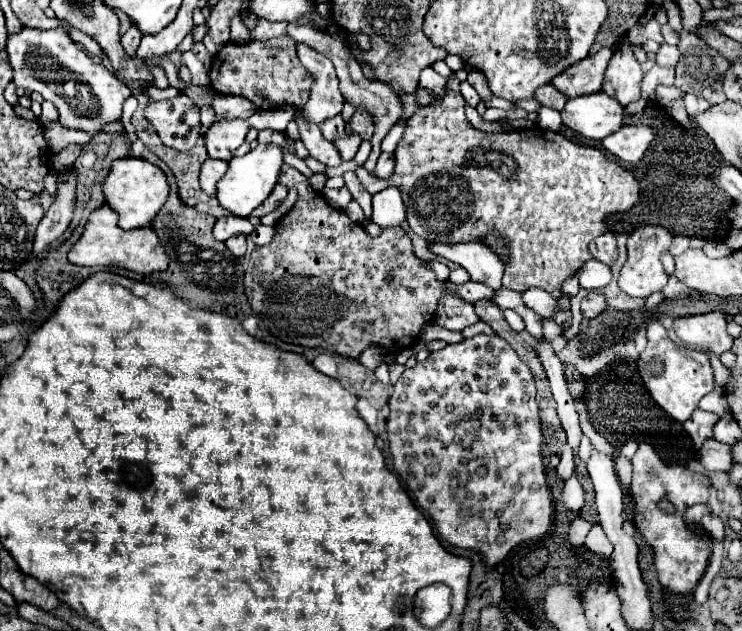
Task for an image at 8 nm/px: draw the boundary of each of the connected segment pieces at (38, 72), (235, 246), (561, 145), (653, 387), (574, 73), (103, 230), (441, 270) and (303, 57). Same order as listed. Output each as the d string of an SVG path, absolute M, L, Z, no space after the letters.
M22 29L8 37L6 51L14 67L14 85L26 93L38 91L52 101L60 113L60 123L66 129L78 129L96 137L106 123L122 119L122 105L130 97L130 89L104 65L94 63L80 45L76 45L66 29Z
M234 235L226 241L226 247L236 255L236 257L242 257L246 253L246 237L244 235Z
M446 89L446 93L442 97L438 97L434 103L420 107L410 119L408 119L408 127L404 131L404 137L400 139L396 151L396 167L394 167L394 175L388 179L388 183L384 181L382 187L386 185L394 185L402 191L402 199L408 211L408 225L410 229L426 239L428 243L446 243L446 245L454 245L454 243L468 243L468 241L480 241L482 237L486 237L490 231L498 231L506 241L508 241L508 251L510 257L506 261L506 281L504 287L512 289L512 291L526 291L528 287L540 287L544 291L548 291L552 297L560 297L562 295L562 283L572 277L574 273L578 273L578 269L592 259L592 253L588 249L588 243L592 239L596 239L598 235L608 231L606 219L614 213L622 213L628 211L636 201L638 201L638 181L634 179L632 171L620 167L616 161L610 161L604 157L604 153L600 153L594 147L586 147L586 145L578 145L568 141L562 133L554 133L554 131L546 131L546 129L518 129L518 131L504 131L504 133L486 133L482 129L476 129L464 115L464 101L460 93L454 93L450 89Z
M655 292L646 299L646 313L648 315L648 345L638 359L638 371L648 387L652 399L676 421L684 423L694 409L698 409L700 399L714 389L714 377L710 367L710 357L704 351L696 351L684 345L674 343L660 321L656 321L657 305L665 299L661 292Z
M602 47L596 55L582 59L580 63L574 63L564 71L564 75L558 75L552 85L562 91L566 97L578 97L578 95L588 95L596 93L602 87L604 71L614 55L612 47Z
M102 205L96 209L78 239L78 243L70 249L68 261L74 265L120 265L124 269L136 271L136 273L154 273L154 271L166 271L168 267L168 255L164 247L158 241L158 235L150 229L136 229L136 231L124 231L118 227L118 213L110 205Z
M422 261L422 265L428 267L428 269L432 269L432 271L437 275L439 281L446 281L449 279L450 271L448 267L442 265L440 261Z
M298 43L298 59L314 79L310 99L304 105L304 115L308 115L314 123L338 115L342 111L344 97L338 89L338 77L332 61L304 43Z

